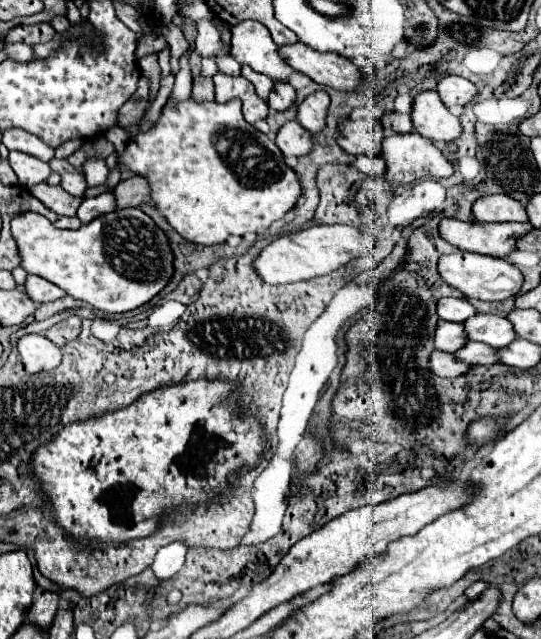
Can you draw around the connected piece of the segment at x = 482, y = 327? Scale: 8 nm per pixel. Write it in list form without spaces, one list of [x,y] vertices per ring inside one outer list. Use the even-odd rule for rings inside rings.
[[[478,313],[478,315],[470,317],[464,323],[464,327],[466,327],[466,333],[472,341],[488,343],[494,349],[502,349],[502,347],[506,347],[506,345],[510,345],[512,341],[518,339],[510,321],[504,319],[504,317],[498,317],[498,315]]]

